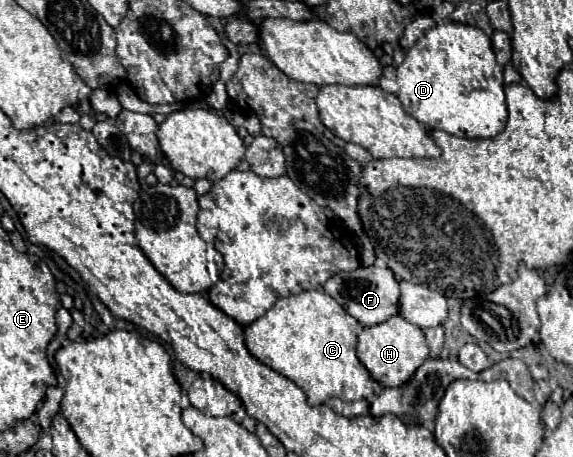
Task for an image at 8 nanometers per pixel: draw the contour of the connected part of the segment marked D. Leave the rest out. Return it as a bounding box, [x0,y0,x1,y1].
[396,21,508,139]

